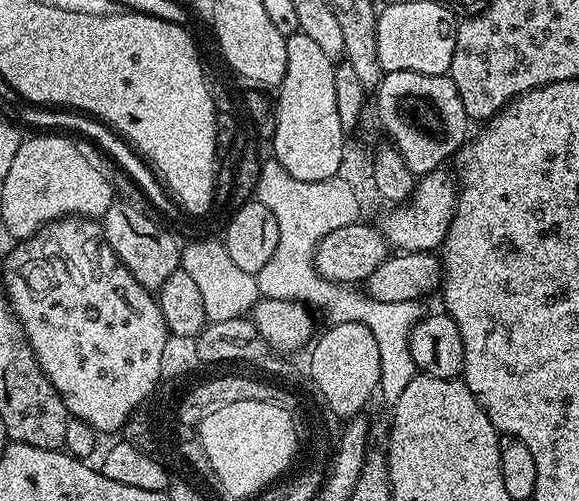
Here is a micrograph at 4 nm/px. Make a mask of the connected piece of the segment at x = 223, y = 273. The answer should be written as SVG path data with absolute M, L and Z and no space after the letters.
M197 240L186 244L180 251L180 269L188 272L200 289L208 322L216 323L246 315L252 311L261 295L255 275L242 271L232 259L222 241Z

